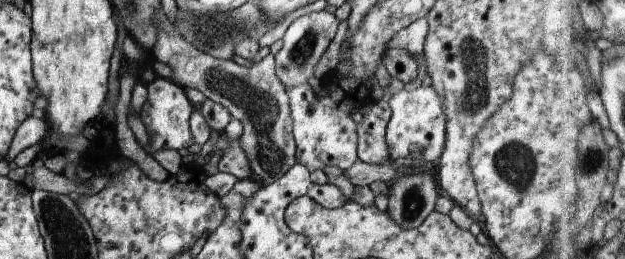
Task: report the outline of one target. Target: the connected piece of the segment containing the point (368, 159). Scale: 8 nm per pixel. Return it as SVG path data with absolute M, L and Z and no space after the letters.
M372 102L363 111L363 120L357 124L358 158L364 164L379 165L390 161L386 144L386 126L391 118L389 102Z

